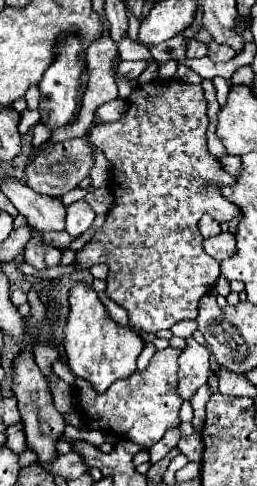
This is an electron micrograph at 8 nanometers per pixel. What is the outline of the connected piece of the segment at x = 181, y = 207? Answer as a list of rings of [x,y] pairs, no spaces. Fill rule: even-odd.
[[[158,79],[148,85],[136,85],[126,101],[128,111],[118,121],[90,129],[90,141],[104,151],[112,165],[110,189],[114,205],[92,241],[76,253],[74,263],[78,269],[90,269],[96,263],[108,265],[108,297],[128,311],[132,327],[156,333],[170,329],[182,319],[196,319],[200,297],[214,287],[220,275],[220,263],[204,253],[198,221],[202,215],[210,215],[214,221],[230,221],[238,215],[238,207],[220,195],[220,187],[232,185],[236,179],[208,151],[208,115],[202,85]]]

